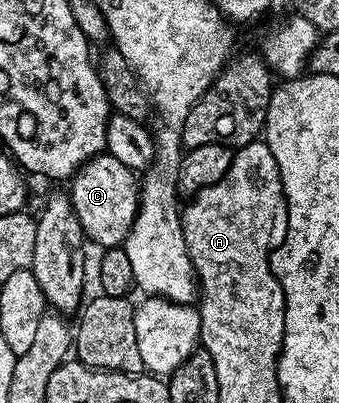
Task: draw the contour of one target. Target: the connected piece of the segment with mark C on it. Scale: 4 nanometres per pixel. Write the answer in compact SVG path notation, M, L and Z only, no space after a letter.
M98 156L89 159L71 179L73 187L67 190L69 203L73 205L75 216L79 220L79 224L83 228L86 239L90 243L93 242L100 248L120 247L125 241L125 237L129 234L131 224L137 215L137 203L139 201L138 187L133 187L134 171L128 170L123 164L119 164L119 160L108 156Z

